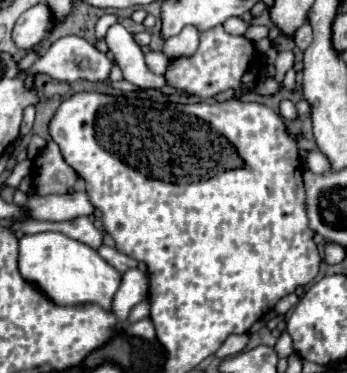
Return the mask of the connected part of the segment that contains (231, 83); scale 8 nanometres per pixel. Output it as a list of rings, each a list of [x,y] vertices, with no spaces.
[[[216,26],[216,28],[204,30],[200,34],[200,46],[192,56],[182,56],[182,58],[172,60],[164,78],[166,78],[168,86],[188,92],[190,96],[196,96],[202,100],[212,98],[224,90],[234,90],[236,98],[240,98],[242,94],[248,94],[248,92],[254,92],[260,96],[274,96],[280,90],[280,84],[274,78],[264,78],[258,72],[252,88],[246,88],[242,82],[242,76],[248,70],[254,70],[254,68],[260,70],[260,66],[262,66],[260,56],[256,52],[252,40],[248,40],[246,36],[232,36],[232,34],[224,32],[222,26]]]

